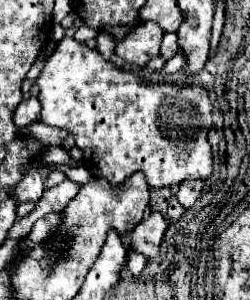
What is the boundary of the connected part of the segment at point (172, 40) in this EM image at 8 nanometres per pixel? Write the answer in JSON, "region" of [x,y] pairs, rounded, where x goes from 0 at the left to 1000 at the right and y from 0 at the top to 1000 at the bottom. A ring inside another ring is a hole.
{"region":[[[664,110],[656,130],[648,130],[648,163],[640,163],[640,183],[656,197],[688,197],[712,170],[712,117],[704,110]]]}

